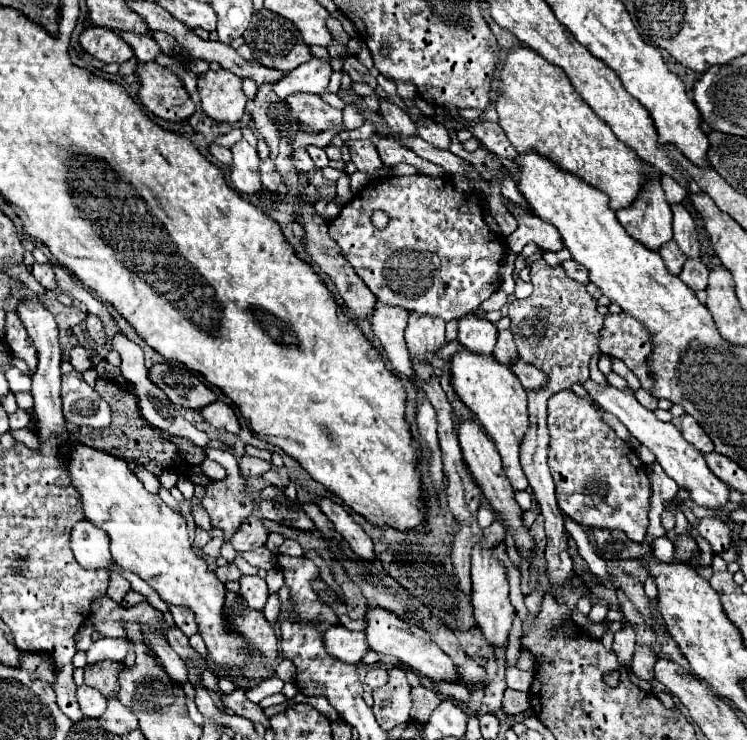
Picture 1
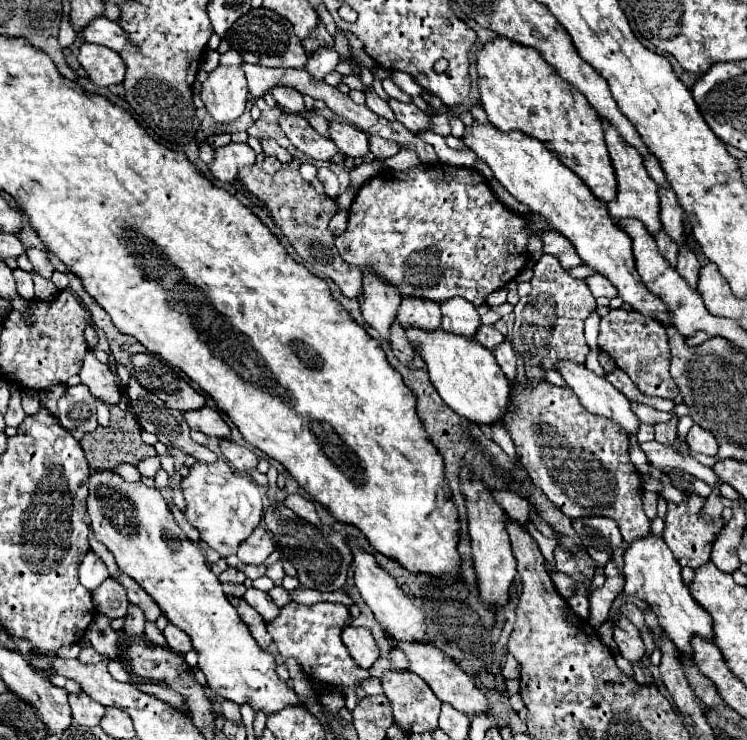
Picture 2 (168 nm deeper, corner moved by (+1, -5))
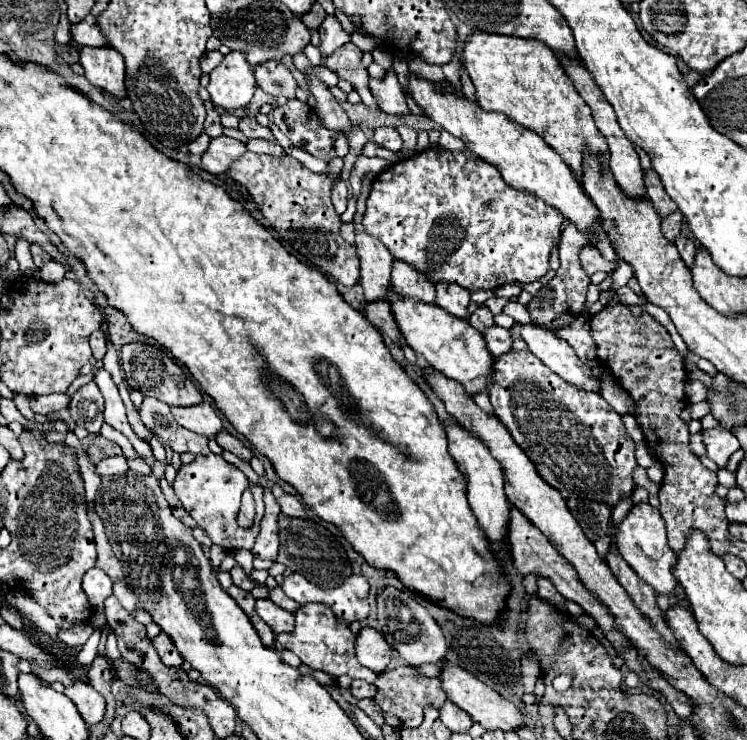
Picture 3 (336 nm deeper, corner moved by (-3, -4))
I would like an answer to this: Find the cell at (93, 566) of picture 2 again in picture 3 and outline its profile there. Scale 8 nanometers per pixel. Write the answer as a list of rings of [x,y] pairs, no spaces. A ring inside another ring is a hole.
[[[93,566],[91,570],[85,572],[83,590],[85,590],[85,594],[87,594],[93,608],[97,608],[97,610],[103,608],[103,602],[111,594],[111,588],[113,588],[113,582],[101,568]]]

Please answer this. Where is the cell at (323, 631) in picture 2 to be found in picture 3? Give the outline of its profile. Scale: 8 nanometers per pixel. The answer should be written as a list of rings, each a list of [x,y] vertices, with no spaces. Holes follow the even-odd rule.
[[[325,604],[299,606],[299,610],[295,612],[295,630],[285,632],[285,634],[275,634],[275,640],[283,648],[297,654],[299,660],[313,670],[323,670],[331,676],[347,674],[353,680],[361,678],[367,682],[375,682],[375,678],[377,678],[377,674],[373,670],[369,670],[357,662],[355,650],[353,650],[355,634],[349,630],[347,622],[337,622],[337,616]]]

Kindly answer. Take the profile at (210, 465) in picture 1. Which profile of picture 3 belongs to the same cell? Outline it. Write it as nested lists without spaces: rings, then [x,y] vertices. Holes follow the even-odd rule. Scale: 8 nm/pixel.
[[[143,398],[139,406],[139,416],[141,422],[173,452],[191,452],[195,456],[207,456],[211,452],[207,448],[205,436],[193,434],[183,426],[177,426],[177,422],[173,422],[171,408],[165,402],[159,402],[155,398]]]

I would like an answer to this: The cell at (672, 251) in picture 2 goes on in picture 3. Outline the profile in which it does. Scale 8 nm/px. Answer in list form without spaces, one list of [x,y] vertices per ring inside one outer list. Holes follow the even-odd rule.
[[[675,212],[675,214],[661,220],[661,232],[665,234],[667,240],[675,242],[675,238],[679,236],[679,230],[681,230],[681,220],[683,220],[681,212]]]

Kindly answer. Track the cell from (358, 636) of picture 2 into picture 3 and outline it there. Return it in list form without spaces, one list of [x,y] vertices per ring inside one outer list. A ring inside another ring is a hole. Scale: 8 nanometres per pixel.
[[[367,626],[367,628],[361,628],[357,634],[355,654],[357,654],[357,660],[361,666],[367,666],[379,674],[389,664],[391,648],[387,646],[385,638],[377,630]]]

